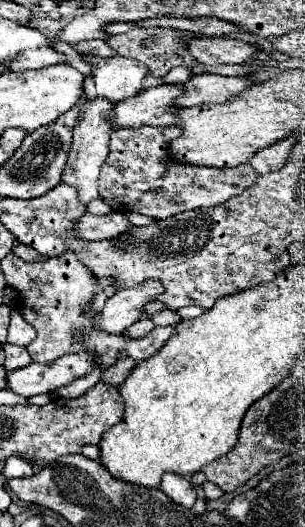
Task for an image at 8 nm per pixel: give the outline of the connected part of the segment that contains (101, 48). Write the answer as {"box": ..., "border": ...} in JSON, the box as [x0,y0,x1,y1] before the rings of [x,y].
{"box":[73,41,117,59],"border":[[[83,41],[83,43],[79,43],[77,47],[73,47],[75,51],[79,51],[79,53],[87,53],[87,51],[93,51],[97,57],[101,57],[101,59],[109,59],[109,57],[113,57],[113,55],[117,55],[111,47],[109,47],[109,43],[105,43],[105,41]]]}

